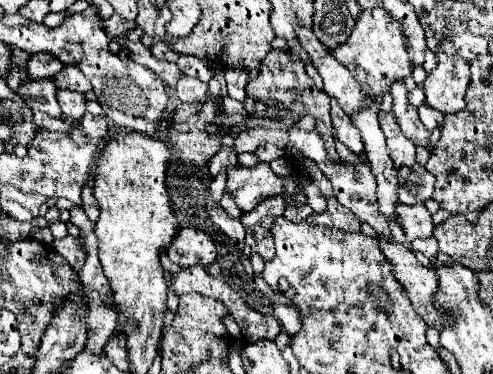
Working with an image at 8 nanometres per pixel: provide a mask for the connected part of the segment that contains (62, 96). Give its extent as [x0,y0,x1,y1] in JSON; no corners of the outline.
[57,89,85,119]

